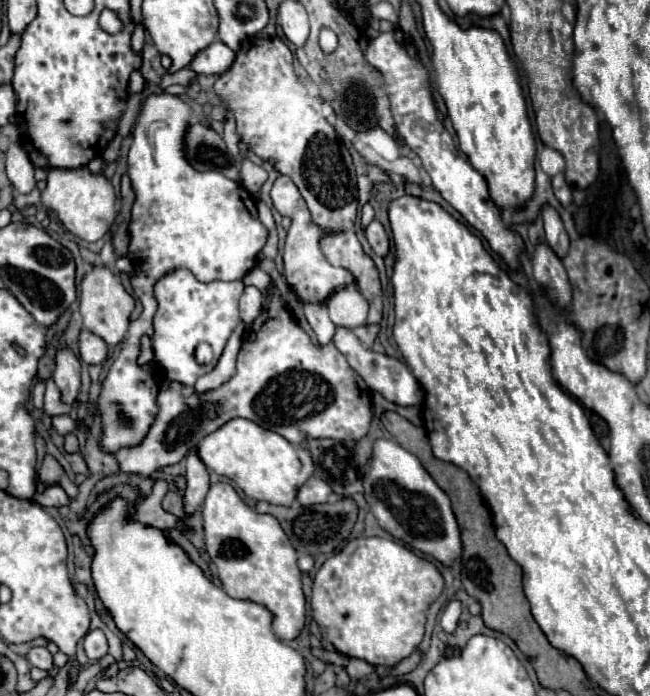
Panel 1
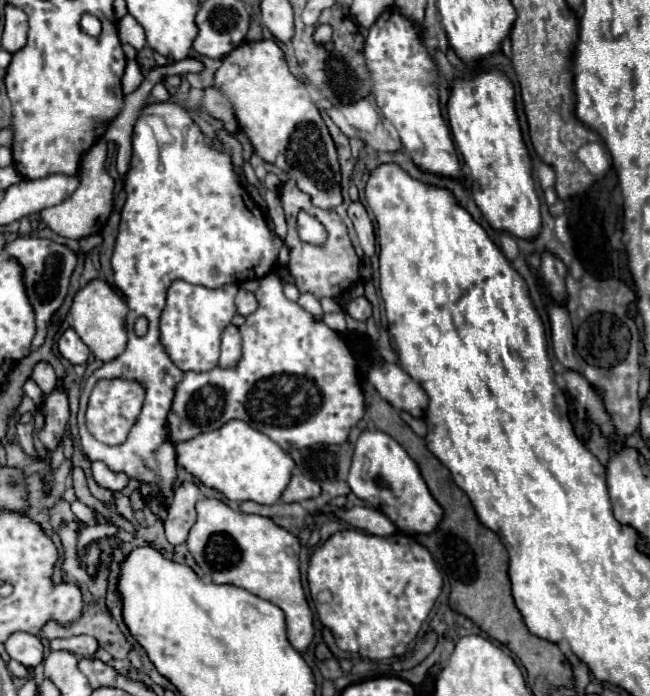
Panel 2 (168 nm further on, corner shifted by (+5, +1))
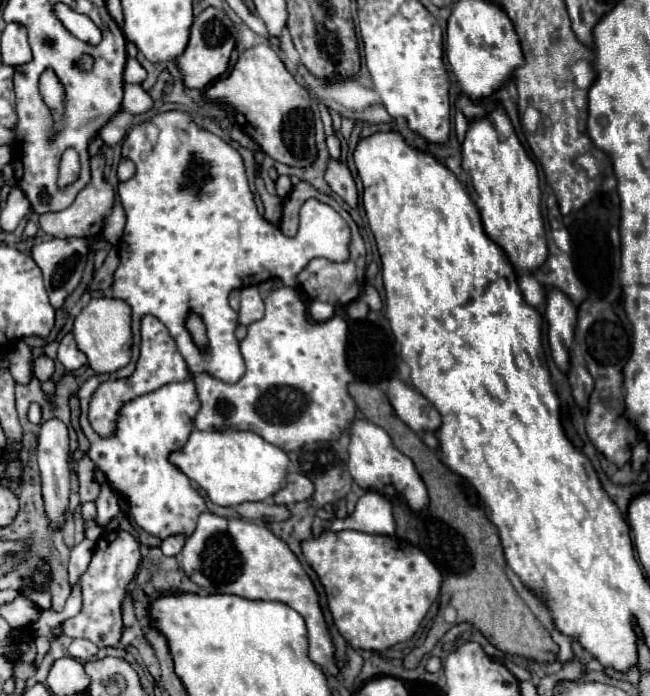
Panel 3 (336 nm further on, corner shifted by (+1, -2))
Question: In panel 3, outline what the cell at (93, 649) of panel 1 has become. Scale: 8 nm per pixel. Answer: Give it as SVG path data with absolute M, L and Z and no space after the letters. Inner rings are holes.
M104 531L96 541L94 557L90 567L82 575L82 609L76 617L64 621L64 635L82 637L74 639L68 647L68 655L78 661L92 661L98 653L98 647L116 647L122 639L122 601L126 587L136 575L140 563L140 545L126 531ZM92 641L92 643L90 643ZM98 645L98 647L96 647Z

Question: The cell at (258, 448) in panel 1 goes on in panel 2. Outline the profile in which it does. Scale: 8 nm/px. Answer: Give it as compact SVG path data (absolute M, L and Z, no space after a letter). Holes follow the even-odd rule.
M230 420L218 430L198 434L188 442L180 442L180 446L176 446L176 456L180 466L184 466L208 488L220 490L228 500L252 500L258 504L276 504L296 466L290 454L286 454L272 438L242 420Z

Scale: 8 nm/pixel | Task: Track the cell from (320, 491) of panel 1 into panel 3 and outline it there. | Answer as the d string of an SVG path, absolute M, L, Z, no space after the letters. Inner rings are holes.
M288 473L286 487L274 495L274 503L276 505L292 505L292 503L310 499L312 493L314 493L314 485L308 477L300 475L300 473Z

